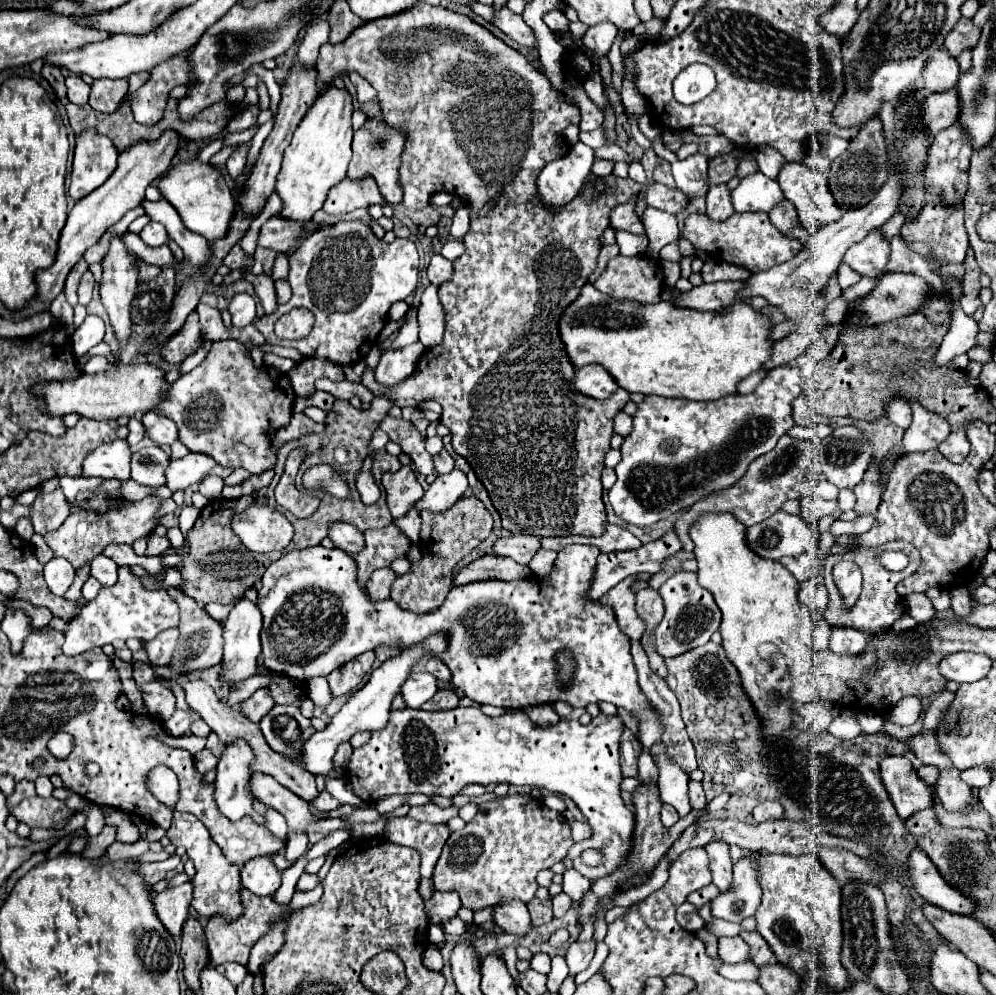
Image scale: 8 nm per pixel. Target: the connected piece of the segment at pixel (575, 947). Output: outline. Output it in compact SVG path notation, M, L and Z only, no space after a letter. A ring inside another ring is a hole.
M594 940L584 942L584 944L580 944L580 942L570 944L570 948L568 948L568 952L566 952L566 962L568 962L568 968L570 968L570 976L572 976L572 978L574 978L578 972L582 972L582 970L588 968L588 964L590 964L592 958L594 958L594 950L596 950Z

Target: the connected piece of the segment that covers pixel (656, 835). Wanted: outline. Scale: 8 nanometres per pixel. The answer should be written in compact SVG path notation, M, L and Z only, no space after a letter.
M642 782L642 786L634 792L636 828L634 828L634 848L632 848L632 854L630 854L628 862L626 862L620 870L616 870L614 874L610 874L610 876L606 876L606 878L602 878L602 880L596 880L596 882L592 884L594 896L600 898L600 896L606 896L606 894L612 894L612 892L618 890L618 886L620 886L622 882L626 882L628 876L632 876L632 874L636 874L636 872L648 872L648 870L656 868L654 864L658 864L658 860L664 856L664 852L666 852L666 850L674 844L674 840L684 832L686 824L690 824L688 818L680 820L680 822L674 824L672 828L666 828L664 824L660 824L662 800L659 796L660 793L657 786L647 782Z

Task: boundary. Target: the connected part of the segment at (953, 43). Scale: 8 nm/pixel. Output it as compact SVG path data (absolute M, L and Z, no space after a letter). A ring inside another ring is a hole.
M962 18L956 22L956 28L946 36L944 50L950 56L958 56L964 48L974 48L980 38L980 28L976 28L968 18Z

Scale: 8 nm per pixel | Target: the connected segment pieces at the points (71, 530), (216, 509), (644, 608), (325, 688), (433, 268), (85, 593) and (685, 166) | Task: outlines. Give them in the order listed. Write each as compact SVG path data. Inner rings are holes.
M148 496L138 502L116 500L108 506L106 512L72 510L66 522L56 532L46 534L44 540L52 548L54 556L64 556L74 568L80 568L84 562L90 562L94 556L98 556L108 544L132 544L134 540L148 536L160 524L156 518L160 504L162 502L158 496Z
M278 456L276 462L276 476L270 486L262 488L260 492L254 492L250 498L244 500L212 500L208 506L202 508L200 518L196 520L194 528L186 534L186 540L190 542L188 556L184 558L180 566L180 574L186 580L184 584L184 594L192 596L194 600L206 604L206 602L218 602L218 604L232 604L238 598L244 596L244 592L254 586L256 580L262 578L262 572L282 556L282 552L268 552L268 554L258 554L258 552L248 552L244 544L240 544L240 538L232 532L232 516L240 512L240 506L250 506L250 504L264 504L264 506L276 506L274 500L274 488L278 484L278 478L284 468L282 456Z
M642 588L636 594L636 612L646 622L648 630L654 630L660 624L664 614L664 600L660 600L660 592L654 588Z
M315 677L307 683L308 697L317 705L328 705L333 701L329 685L325 677Z
M434 254L432 260L430 260L430 266L428 266L428 280L432 284L440 286L442 282L452 278L452 268L454 268L452 260L444 258L442 254Z
M88 578L86 582L84 582L84 586L82 586L82 598L88 602L88 600L94 600L96 596L98 596L98 590L102 588L102 584L96 580L96 578Z
M692 154L686 160L670 158L672 174L678 190L684 192L688 200L706 196L708 192L708 158L702 154Z

